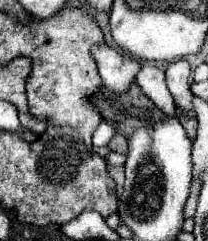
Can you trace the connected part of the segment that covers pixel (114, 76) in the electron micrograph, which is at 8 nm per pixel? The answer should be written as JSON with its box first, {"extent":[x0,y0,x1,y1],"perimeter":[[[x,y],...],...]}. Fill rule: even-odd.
{"extent":[92,43,140,93],"perimeter":[[[108,43],[94,45],[92,47],[92,57],[98,65],[98,73],[102,77],[102,83],[110,91],[126,93],[128,85],[134,81],[138,69],[140,69],[140,61],[116,51]]]}

